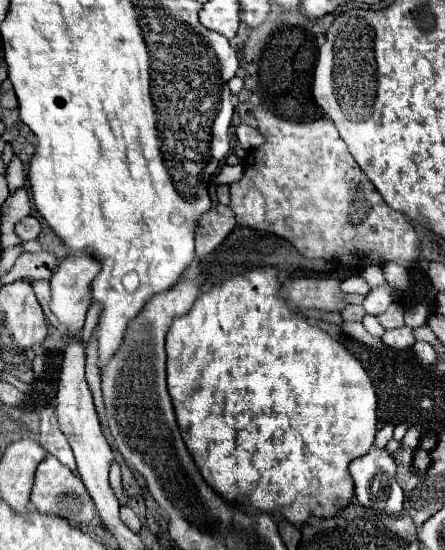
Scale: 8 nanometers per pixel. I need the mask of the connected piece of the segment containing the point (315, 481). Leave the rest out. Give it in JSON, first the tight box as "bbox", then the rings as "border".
{"bbox":[165,267,377,523],"border":[[[261,267],[233,275],[217,287],[203,291],[193,303],[187,315],[173,319],[165,339],[166,380],[169,395],[175,407],[177,423],[183,435],[183,441],[193,455],[203,479],[227,501],[235,501],[237,495],[247,495],[251,505],[261,511],[279,511],[289,523],[305,523],[309,515],[333,517],[339,509],[345,509],[353,499],[353,477],[349,473],[349,463],[359,455],[365,455],[377,433],[377,395],[373,383],[359,359],[353,357],[339,341],[329,333],[321,331],[317,325],[311,325],[303,315],[289,309],[287,301],[281,297],[281,283],[277,279],[277,267]]]}

